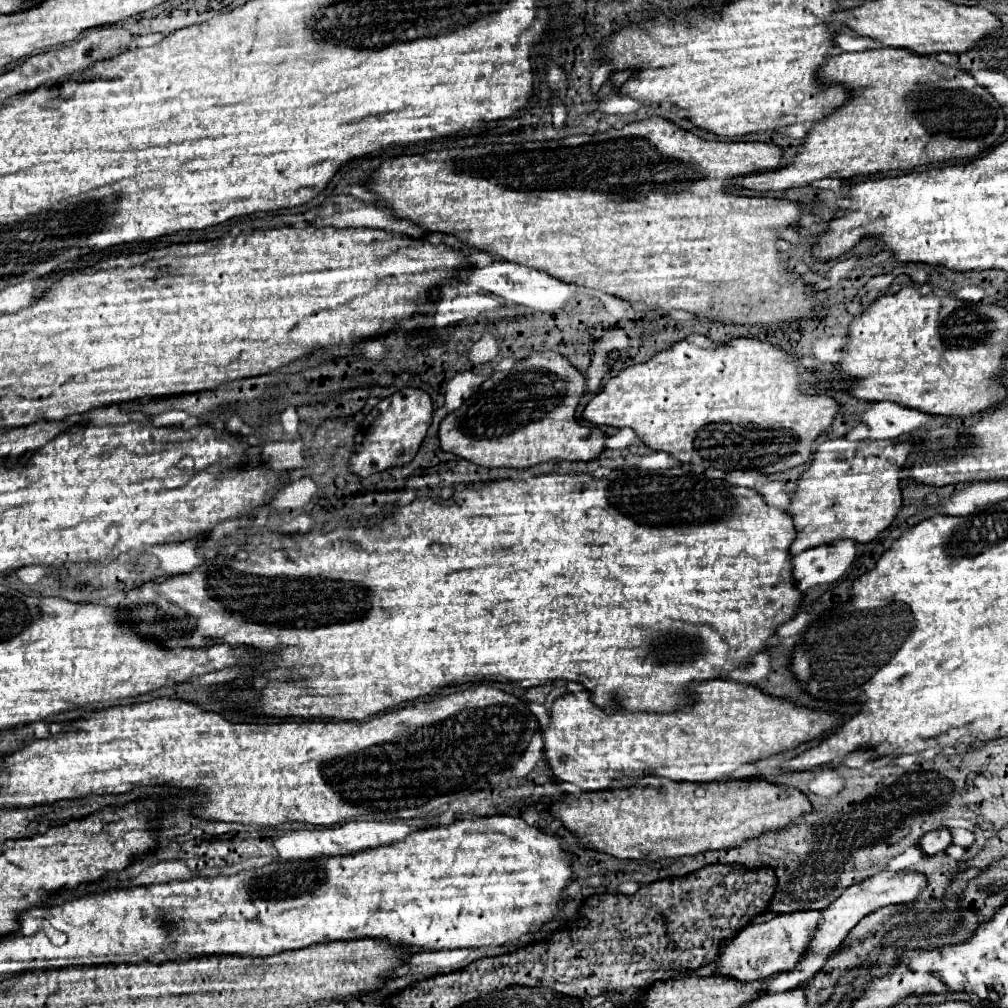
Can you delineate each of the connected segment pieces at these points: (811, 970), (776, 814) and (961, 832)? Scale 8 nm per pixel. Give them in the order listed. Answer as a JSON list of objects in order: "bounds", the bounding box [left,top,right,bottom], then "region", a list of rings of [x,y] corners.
[{"bounds":[764,871,928,993],"region":[[[880,871],[852,887],[848,887],[832,905],[828,905],[824,911],[822,911],[822,923],[818,925],[816,933],[814,933],[814,939],[808,947],[808,953],[804,955],[804,961],[792,969],[792,971],[786,971],[786,973],[780,973],[774,981],[768,981],[764,985],[764,993],[782,993],[782,991],[788,991],[788,989],[794,989],[798,987],[800,983],[812,979],[816,975],[818,969],[824,967],[826,959],[840,947],[840,943],[844,941],[844,937],[848,935],[848,931],[868,913],[880,909],[880,907],[886,907],[886,905],[904,905],[904,903],[910,903],[914,901],[924,889],[928,887],[928,879],[924,873],[918,873],[918,871]]]},{"bounds":[550,777,812,859],"region":[[[644,777],[636,785],[614,785],[608,791],[564,797],[550,811],[580,837],[584,847],[618,859],[664,859],[742,845],[766,831],[796,823],[812,811],[812,805],[800,789],[766,779],[690,783]]]},{"bounds":[952,829,974,847],"region":[[[952,829],[952,841],[960,847],[972,847],[974,845],[974,833],[966,829]]]}]

